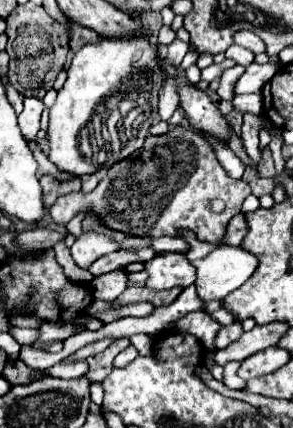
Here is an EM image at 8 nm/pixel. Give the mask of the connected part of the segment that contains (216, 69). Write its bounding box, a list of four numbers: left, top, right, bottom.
[201,58,233,83]

